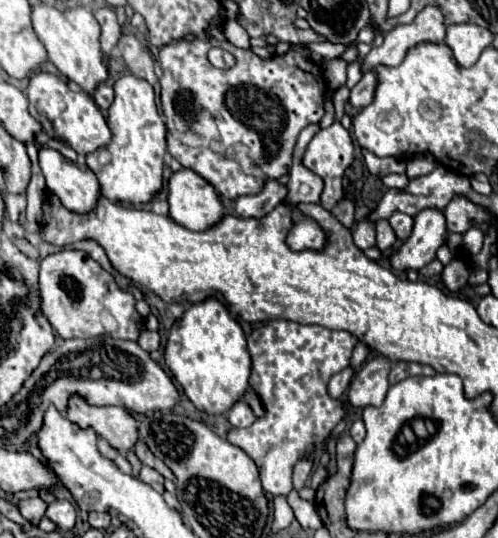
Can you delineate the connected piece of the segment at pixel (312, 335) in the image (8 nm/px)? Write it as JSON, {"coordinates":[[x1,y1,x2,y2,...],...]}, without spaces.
{"coordinates":[[283,318,267,320,247,336,249,354,253,358,249,386,261,398,265,414,257,418,251,428,231,428,227,440,255,460,267,494,287,496,293,488,293,466,303,456,311,458,329,432,347,418,345,404,329,396,327,384,333,374,349,366,357,342,359,340,351,332,329,330,325,326,303,326]]}

